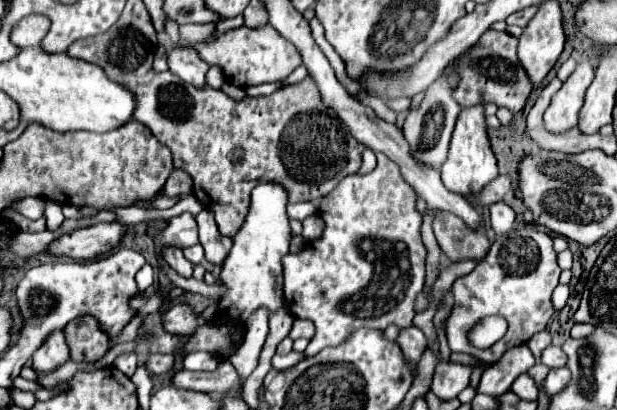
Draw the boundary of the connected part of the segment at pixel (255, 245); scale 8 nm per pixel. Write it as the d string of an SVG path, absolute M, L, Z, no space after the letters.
M269 181L265 185L257 185L251 191L249 213L241 229L233 237L233 249L229 257L221 265L221 281L227 285L229 291L221 299L219 309L239 321L247 321L247 317L261 305L269 307L271 311L283 307L281 257L287 255L289 241L291 241L289 217L285 211L287 203L289 203L289 195L285 187L279 183Z

